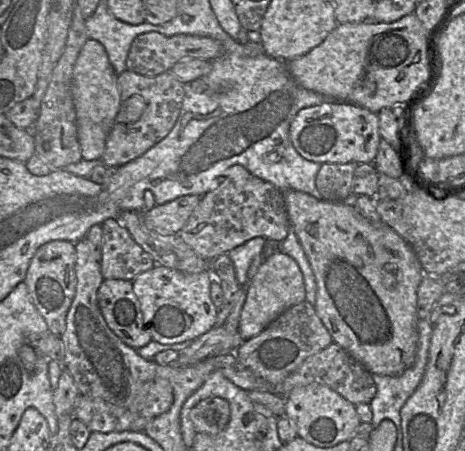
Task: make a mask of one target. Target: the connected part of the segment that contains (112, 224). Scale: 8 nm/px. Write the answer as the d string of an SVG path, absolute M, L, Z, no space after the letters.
M117 218L106 219L102 224L103 245L101 270L104 279L134 280L156 263L132 238Z

